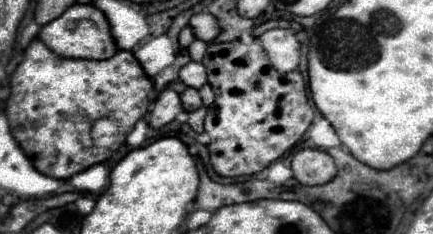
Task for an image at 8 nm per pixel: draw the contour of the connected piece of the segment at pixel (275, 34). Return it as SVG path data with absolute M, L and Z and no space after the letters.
M271 29L259 37L259 43L267 51L271 65L279 73L295 71L299 65L299 41L291 29Z

